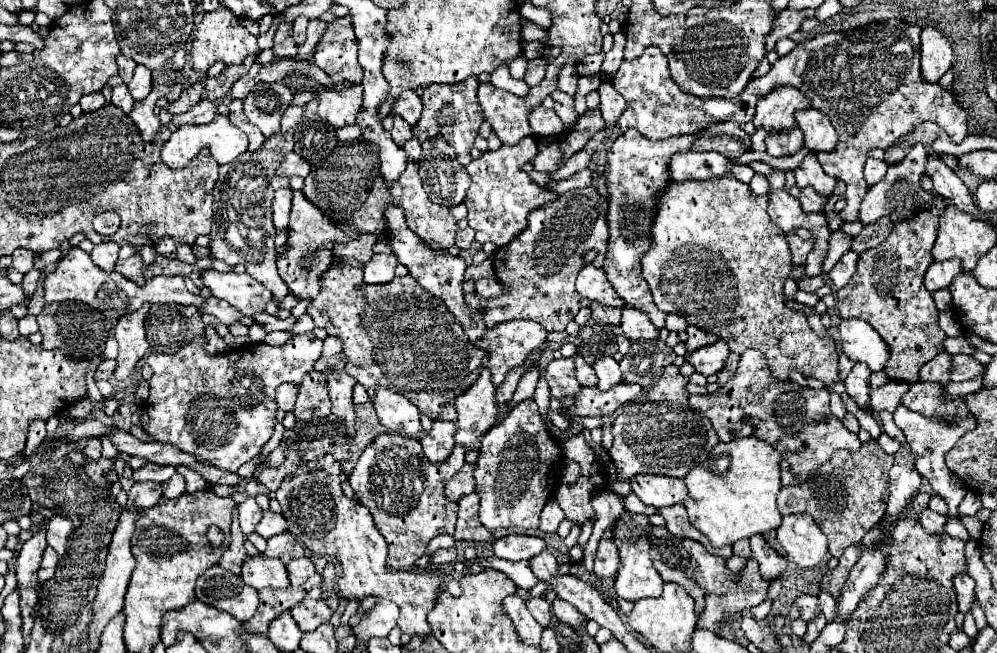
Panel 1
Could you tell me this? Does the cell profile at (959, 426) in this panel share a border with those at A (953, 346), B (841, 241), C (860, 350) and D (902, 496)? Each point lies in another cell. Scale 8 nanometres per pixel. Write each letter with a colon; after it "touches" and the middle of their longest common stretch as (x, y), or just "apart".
A: apart
B: apart
C: apart
D: touches (914, 459)

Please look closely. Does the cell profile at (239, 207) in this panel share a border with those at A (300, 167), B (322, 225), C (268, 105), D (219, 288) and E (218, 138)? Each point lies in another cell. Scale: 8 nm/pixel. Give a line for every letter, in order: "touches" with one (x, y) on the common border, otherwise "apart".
A: touches (281, 160)
B: touches (280, 276)
C: touches (279, 122)
D: touches (260, 282)
E: touches (234, 159)

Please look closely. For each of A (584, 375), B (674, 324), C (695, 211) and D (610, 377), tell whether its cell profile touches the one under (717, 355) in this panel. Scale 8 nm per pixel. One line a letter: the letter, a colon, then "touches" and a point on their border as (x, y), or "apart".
A: apart
B: apart
C: touches (726, 343)
D: apart

